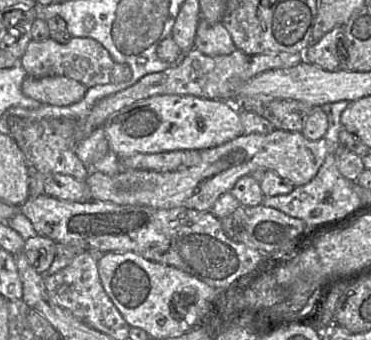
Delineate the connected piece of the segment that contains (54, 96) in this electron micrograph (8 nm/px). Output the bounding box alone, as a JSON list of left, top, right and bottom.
[21,76,87,106]

